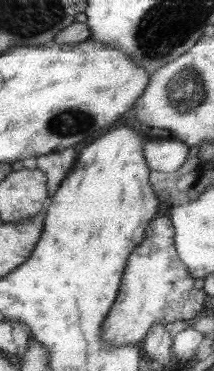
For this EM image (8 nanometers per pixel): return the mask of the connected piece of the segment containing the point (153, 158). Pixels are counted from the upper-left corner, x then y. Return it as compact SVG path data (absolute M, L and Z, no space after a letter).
M155 138L146 142L143 149L149 169L172 175L188 158L189 148L176 139Z

